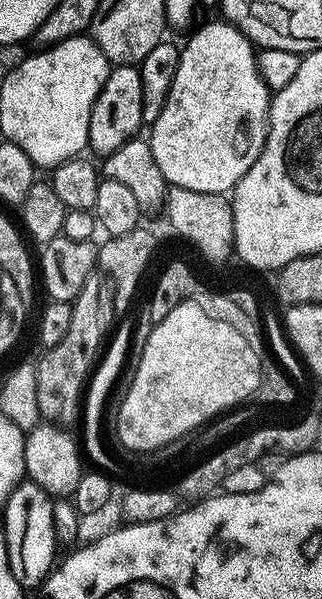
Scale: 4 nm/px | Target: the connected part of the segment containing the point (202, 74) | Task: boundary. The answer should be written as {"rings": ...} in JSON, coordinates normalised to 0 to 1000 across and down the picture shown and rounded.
{"rings":[[[680,30],[658,40],[624,42],[584,63],[581,75],[565,75],[519,175],[512,184],[500,184],[500,197],[463,214],[475,264],[516,306],[575,317],[714,322],[773,284],[773,277],[786,277],[786,270],[798,270],[817,255],[842,190],[842,164],[845,155],[804,124],[795,82],[767,58],[727,40]]]}

